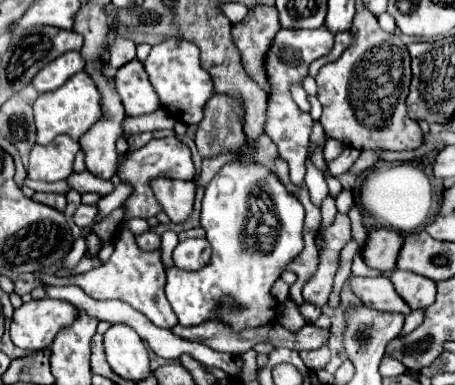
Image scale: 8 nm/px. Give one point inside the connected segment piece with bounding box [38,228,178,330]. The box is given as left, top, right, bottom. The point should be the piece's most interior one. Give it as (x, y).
(135, 277)

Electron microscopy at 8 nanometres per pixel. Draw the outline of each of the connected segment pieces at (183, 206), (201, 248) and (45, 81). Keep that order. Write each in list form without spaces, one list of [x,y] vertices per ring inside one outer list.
[[[152,180],[152,192],[172,222],[184,222],[194,204],[196,186],[190,180]]]
[[[206,238],[180,240],[172,252],[172,260],[182,270],[200,270],[210,260],[210,244]]]
[[[68,52],[58,56],[56,60],[52,60],[50,64],[46,64],[44,70],[40,70],[34,80],[32,86],[42,94],[42,92],[50,92],[60,88],[70,76],[74,76],[76,72],[84,70],[84,60],[80,56],[80,52]]]

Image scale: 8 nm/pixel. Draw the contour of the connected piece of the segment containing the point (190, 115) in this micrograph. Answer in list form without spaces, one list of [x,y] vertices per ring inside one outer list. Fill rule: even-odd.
[[[168,38],[152,48],[150,56],[144,62],[144,68],[164,110],[170,112],[174,120],[184,124],[198,124],[202,120],[202,108],[212,96],[214,86],[208,72],[204,72],[200,66],[200,52],[196,44],[188,44],[188,40],[180,38]]]

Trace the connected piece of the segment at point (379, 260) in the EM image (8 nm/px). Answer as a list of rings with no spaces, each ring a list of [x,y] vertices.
[[[378,228],[368,232],[368,240],[362,248],[362,258],[370,268],[392,272],[396,268],[396,256],[400,248],[402,248],[400,232]]]

